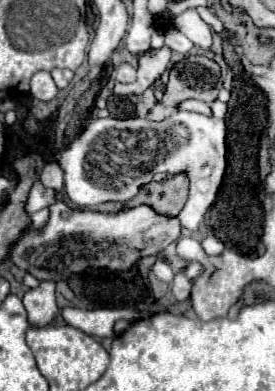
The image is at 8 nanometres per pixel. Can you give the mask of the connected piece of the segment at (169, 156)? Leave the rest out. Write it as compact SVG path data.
M175 112L173 116L153 122L147 118L93 118L87 128L69 144L61 154L61 168L65 156L65 192L79 208L89 208L101 202L127 202L141 190L141 184L149 184L155 174L165 172L169 176L185 174L189 178L189 200L179 214L181 226L197 230L205 212L213 206L219 186L223 184L226 170L226 124L223 120L209 118L195 112Z

